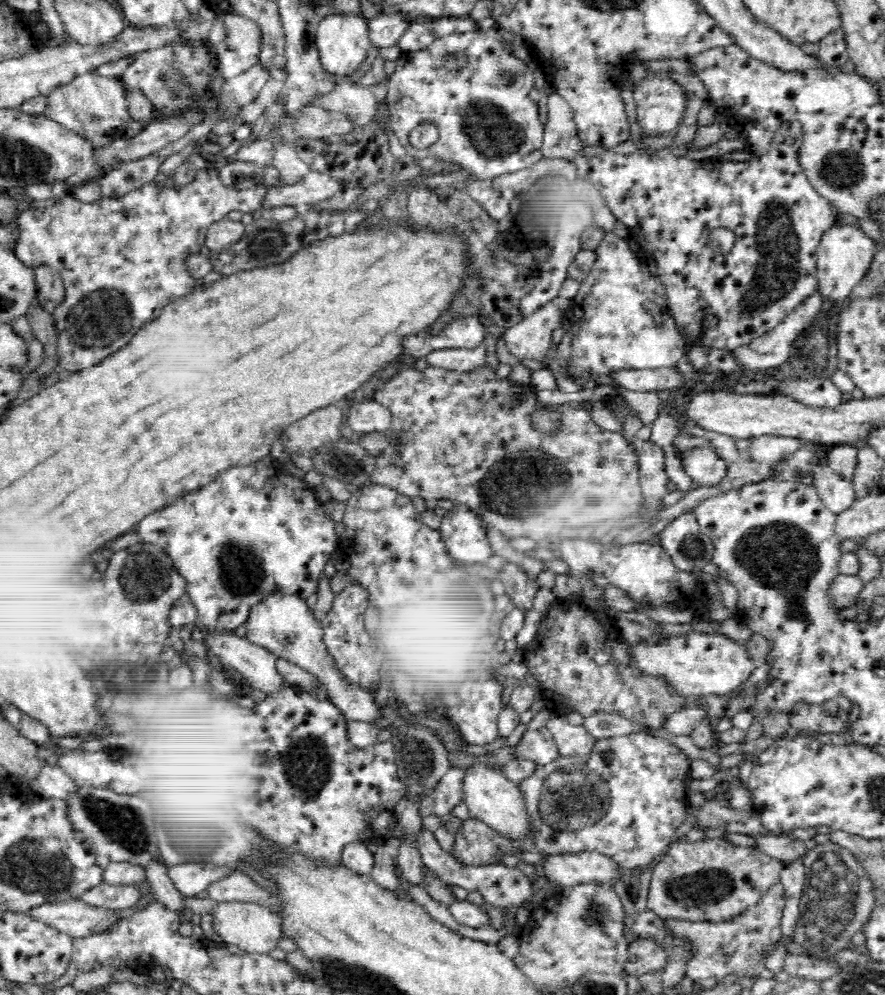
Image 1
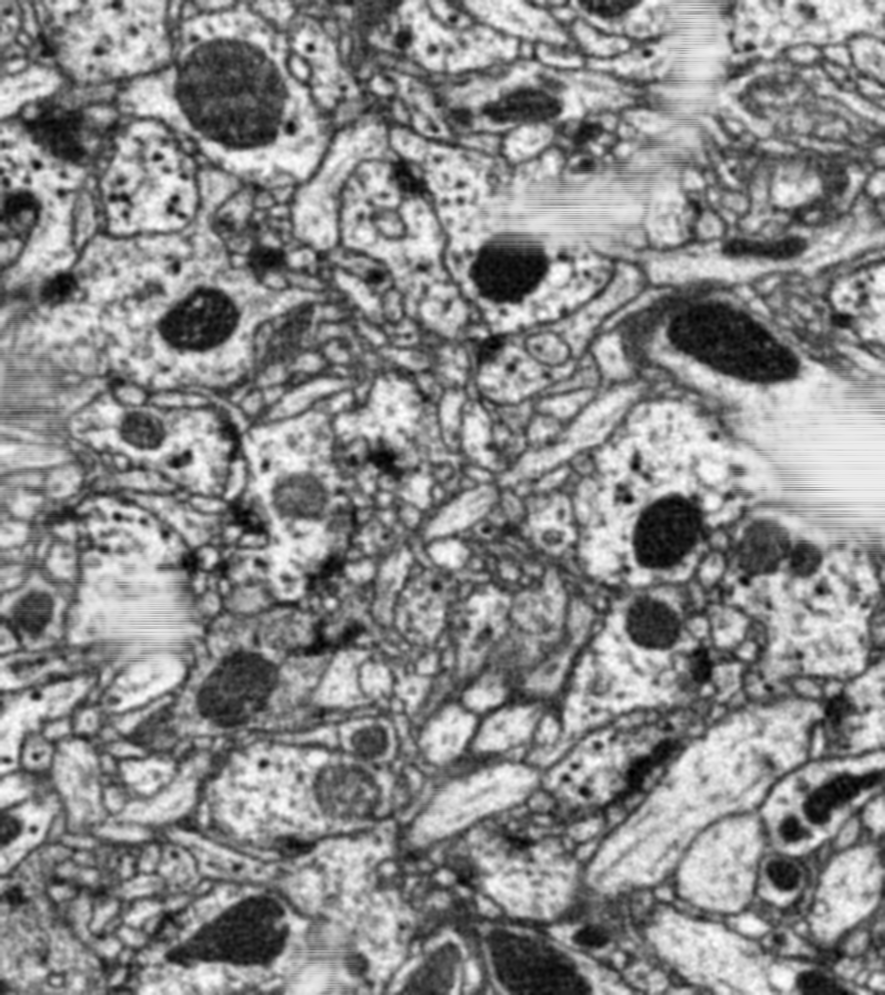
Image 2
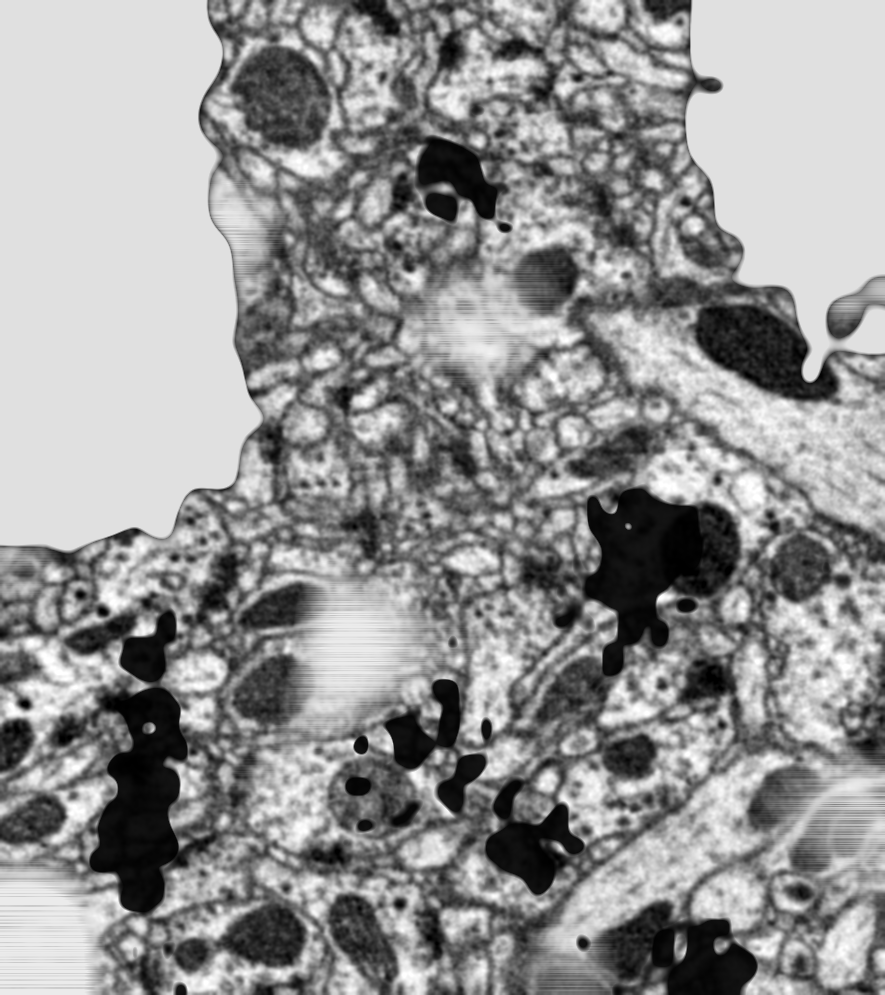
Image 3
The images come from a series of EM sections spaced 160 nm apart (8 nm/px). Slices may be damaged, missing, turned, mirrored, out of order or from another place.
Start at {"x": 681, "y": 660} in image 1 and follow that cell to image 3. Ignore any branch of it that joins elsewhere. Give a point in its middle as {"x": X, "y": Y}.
{"x": 204, "y": 671}

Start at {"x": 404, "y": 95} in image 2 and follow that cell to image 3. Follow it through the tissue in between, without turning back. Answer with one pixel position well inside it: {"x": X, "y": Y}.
{"x": 526, "y": 132}

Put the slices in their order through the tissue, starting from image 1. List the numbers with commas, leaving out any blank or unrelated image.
1, 3, 2

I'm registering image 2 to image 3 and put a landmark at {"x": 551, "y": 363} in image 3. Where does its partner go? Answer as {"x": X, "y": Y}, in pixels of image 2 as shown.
{"x": 509, "y": 353}

